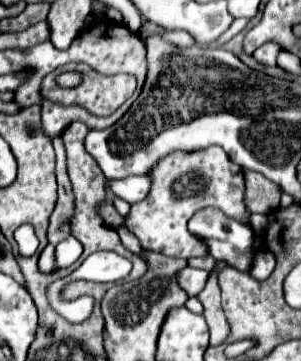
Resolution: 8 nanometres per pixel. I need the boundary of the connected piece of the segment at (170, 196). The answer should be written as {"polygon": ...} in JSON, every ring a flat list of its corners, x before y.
{"polygon":[[211,146,193,154,171,154,169,158,163,158,151,172,151,190,145,200,131,206,125,226,139,238,145,250,185,260,193,256,207,256,205,244,187,230,191,214,201,208,215,206,227,216,249,224,249,214,245,212,243,204,243,192,245,172,227,158,223,148]]}

